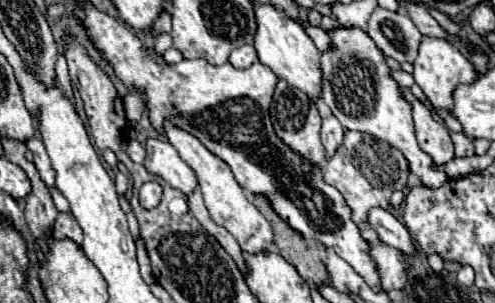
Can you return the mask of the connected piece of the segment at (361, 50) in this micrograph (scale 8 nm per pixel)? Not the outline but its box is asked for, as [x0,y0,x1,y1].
[322,28,448,186]

